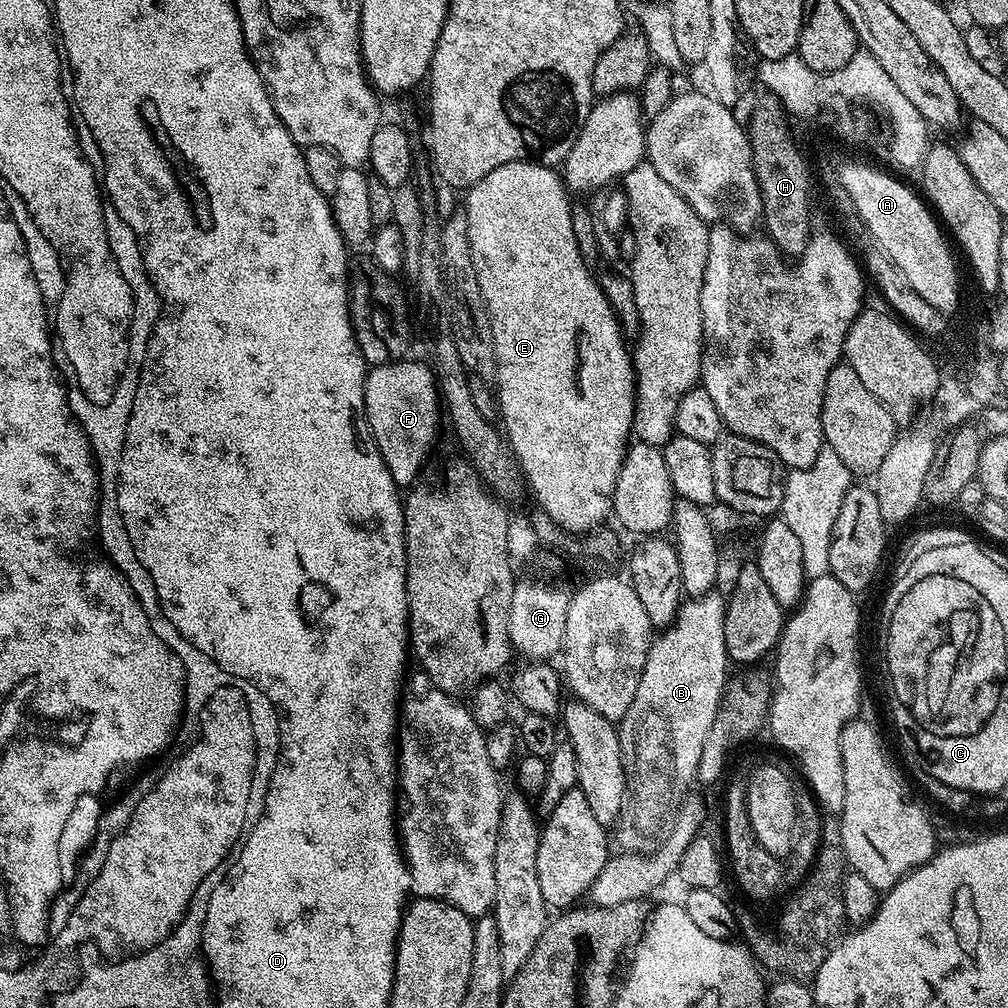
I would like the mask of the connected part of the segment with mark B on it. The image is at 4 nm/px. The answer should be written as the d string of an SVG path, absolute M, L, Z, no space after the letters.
M715 590L707 592L705 596L685 599L681 603L672 619L672 625L653 639L633 701L625 716L618 721L620 757L624 759L626 777L626 799L614 824L614 840L621 844L619 847L623 851L645 853L657 847L674 810L681 807L680 799L683 798L684 791L696 780L702 744L720 708L721 697L726 689L724 679L727 678L730 667L724 629L725 603L725 597Z

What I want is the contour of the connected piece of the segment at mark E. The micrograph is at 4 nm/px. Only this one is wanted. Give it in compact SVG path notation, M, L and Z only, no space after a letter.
M515 160L514 162L506 162L502 166L498 166L494 170L490 170L490 174L486 174L486 178L482 178L477 184L473 184L467 189L466 196L468 201L463 201L462 210L466 214L466 222L468 223L468 237L470 238L470 254L474 258L474 274L478 274L478 286L482 290L482 298L486 302L486 310L490 318L490 330L494 338L494 358L496 359L496 378L494 381L494 391L496 401L499 404L499 419L502 421L502 432L509 444L512 445L512 452L517 458L519 471L522 473L523 479L528 479L528 488L532 491L532 496L537 500L539 511L548 515L554 523L569 534L591 533L593 530L599 529L604 519L609 519L612 510L612 495L614 494L614 486L618 482L618 470L622 470L622 462L624 461L624 453L628 451L630 437L632 436L632 419L634 418L634 410L636 409L636 372L632 369L632 357L630 348L624 345L626 336L621 331L621 325L615 310L612 309L610 302L607 300L599 279L594 275L593 269L584 263L582 254L578 250L578 242L574 238L574 226L572 225L572 204L570 203L570 193L562 179L561 173L555 167L530 160Z

